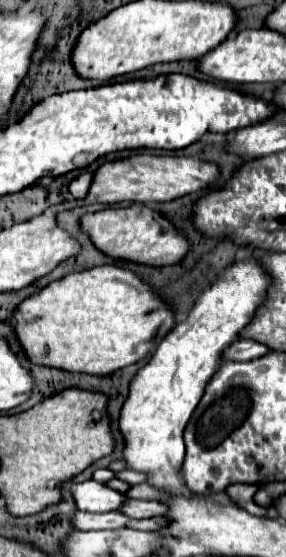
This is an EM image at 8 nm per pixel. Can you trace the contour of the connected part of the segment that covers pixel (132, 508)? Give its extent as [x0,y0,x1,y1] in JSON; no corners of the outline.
[119,500,169,518]

